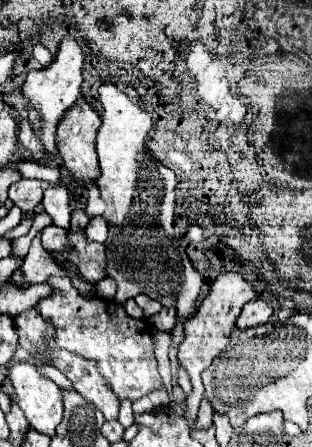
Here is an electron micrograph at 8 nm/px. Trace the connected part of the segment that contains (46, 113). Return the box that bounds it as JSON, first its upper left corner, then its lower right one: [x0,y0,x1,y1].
[21,34,83,160]

